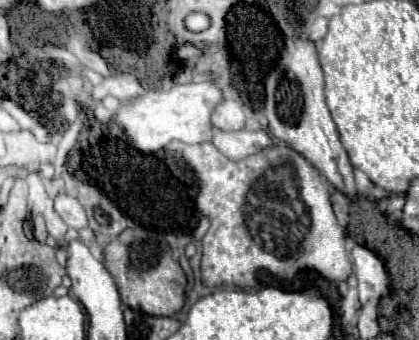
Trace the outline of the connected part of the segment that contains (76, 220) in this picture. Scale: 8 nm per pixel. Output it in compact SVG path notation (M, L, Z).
M61 194L61 196L55 198L55 212L61 216L61 220L69 228L79 230L79 228L87 226L87 216L85 216L83 206L75 198L71 198L67 194Z

